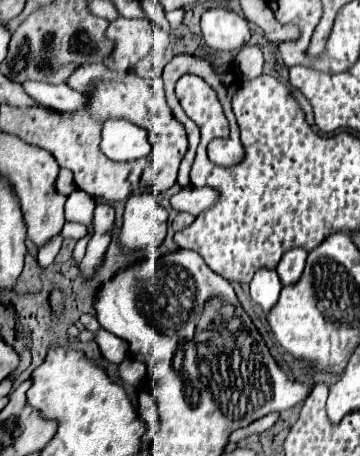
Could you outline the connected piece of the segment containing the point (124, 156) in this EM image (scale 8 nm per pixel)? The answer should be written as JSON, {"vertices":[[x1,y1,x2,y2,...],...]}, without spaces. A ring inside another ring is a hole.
{"vertices":[[124,119,106,121,100,149,114,161,134,161,150,153,148,133]]}

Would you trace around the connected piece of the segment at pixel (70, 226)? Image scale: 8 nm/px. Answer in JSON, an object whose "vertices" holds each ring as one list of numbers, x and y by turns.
{"vertices":[[66,223,64,229,62,229,62,235,72,237,72,239,78,241,80,237,86,235,86,225,82,225,82,223]]}

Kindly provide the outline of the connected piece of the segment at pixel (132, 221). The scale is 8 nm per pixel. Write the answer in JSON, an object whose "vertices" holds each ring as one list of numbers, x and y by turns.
{"vertices":[[136,193,128,197,124,211,124,225,120,243,126,249,140,249,146,245,160,245,166,235,168,211,156,201,152,193]]}

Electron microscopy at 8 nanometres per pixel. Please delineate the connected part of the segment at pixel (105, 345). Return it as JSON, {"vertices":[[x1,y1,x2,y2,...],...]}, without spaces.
{"vertices":[[98,331,96,343,100,345,102,355,112,363,122,363,128,357,128,343,110,331]]}

